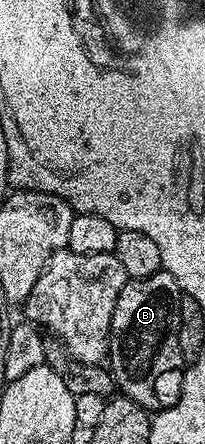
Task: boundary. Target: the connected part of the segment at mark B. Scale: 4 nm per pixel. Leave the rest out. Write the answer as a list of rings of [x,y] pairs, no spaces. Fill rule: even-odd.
[[[168,270],[133,278],[121,288],[113,308],[111,336],[107,340],[109,369],[118,393],[148,412],[158,412],[179,398],[185,359],[178,346],[181,291]]]

